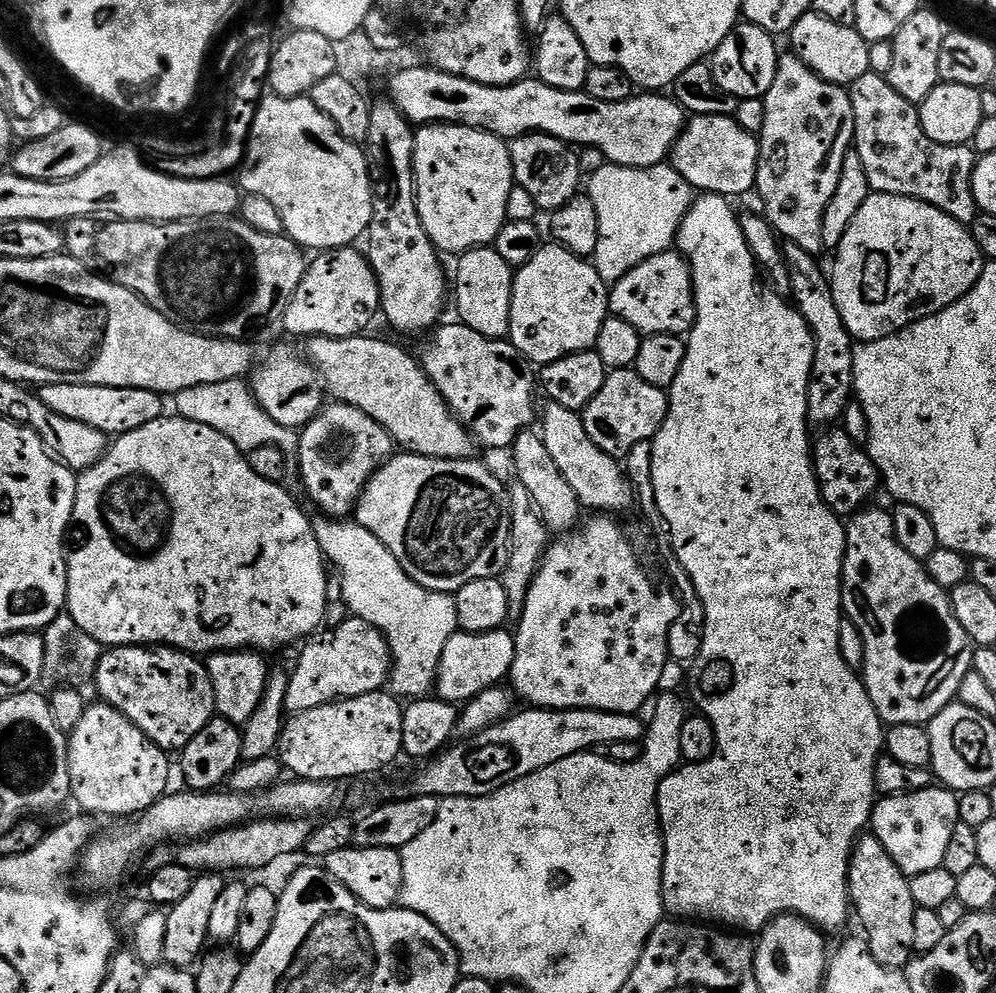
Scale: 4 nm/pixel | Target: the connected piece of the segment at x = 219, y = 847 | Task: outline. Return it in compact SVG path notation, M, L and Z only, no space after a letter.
M257 818L234 828L223 828L207 838L185 843L182 863L185 868L199 870L204 874L218 874L222 868L267 869L279 855L291 857L308 842L313 825L304 818Z

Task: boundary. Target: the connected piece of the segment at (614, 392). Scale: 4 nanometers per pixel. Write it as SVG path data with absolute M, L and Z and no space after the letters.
M618 368L604 377L602 390L584 408L582 419L586 434L608 456L623 458L631 448L651 441L662 426L668 413L668 398L665 389L650 386L632 368Z

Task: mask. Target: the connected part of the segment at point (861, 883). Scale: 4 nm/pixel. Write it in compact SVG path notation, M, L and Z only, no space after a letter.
M874 838L859 841L848 873L849 885L855 886L851 889L850 900L854 905L855 915L856 912L860 915L861 926L868 931L868 951L880 965L893 970L907 969L916 946L914 918L918 909L912 903L908 881L909 877L904 875L893 860L888 859L886 850L878 841Z

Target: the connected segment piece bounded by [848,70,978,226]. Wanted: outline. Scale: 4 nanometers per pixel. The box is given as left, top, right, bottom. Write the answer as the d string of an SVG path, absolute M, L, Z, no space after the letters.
M869 70L862 74L848 88L848 97L852 103L852 118L854 122L854 151L862 158L862 166L866 170L868 186L872 192L905 196L926 202L954 218L959 224L971 226L978 215L972 175L976 169L977 153L966 144L939 144L930 139L926 130L922 130L920 113L917 105L911 104L894 86L890 86L887 75Z

